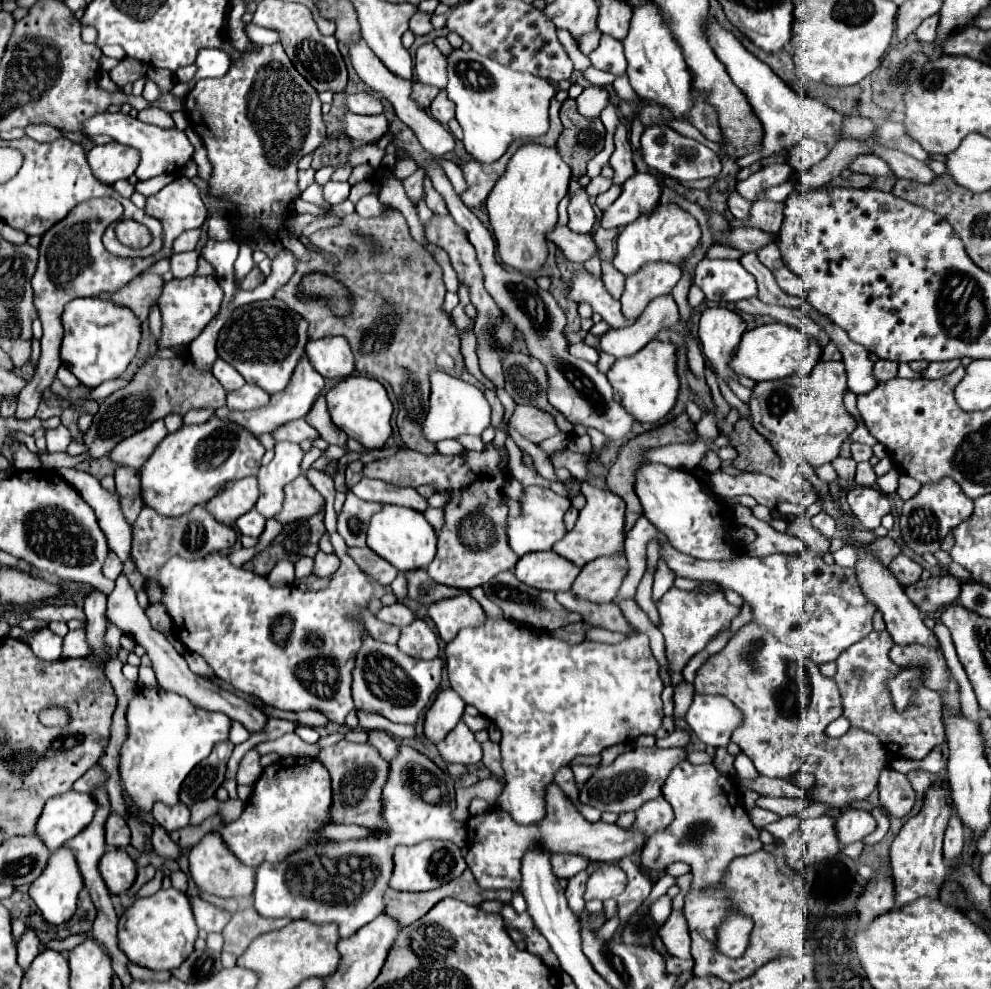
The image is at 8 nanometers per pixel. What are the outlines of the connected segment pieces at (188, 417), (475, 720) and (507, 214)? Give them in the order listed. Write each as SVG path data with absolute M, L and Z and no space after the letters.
M212 409L190 410L190 412L183 417L183 423L185 425L205 423L212 415L214 415L214 410Z
M464 714L464 716L462 716L462 722L464 722L472 732L476 732L476 730L484 730L484 728L490 726L490 724L486 722L484 716L468 716L468 714Z
M524 144L510 158L506 174L496 182L486 198L486 210L496 238L500 262L520 272L536 272L548 256L546 234L558 224L558 202L568 194L572 170L560 158L556 148L540 144Z

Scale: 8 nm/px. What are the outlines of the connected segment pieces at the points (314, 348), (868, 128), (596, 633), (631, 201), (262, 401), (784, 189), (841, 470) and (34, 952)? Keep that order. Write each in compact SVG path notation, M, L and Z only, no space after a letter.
M342 336L312 340L306 346L306 354L324 378L346 378L354 374L354 356L350 344Z
M846 116L844 118L844 132L842 132L842 136L844 138L868 138L868 136L872 136L872 130L876 128L876 124L872 122L872 120L868 120L868 118L862 118L862 116Z
M590 628L590 630L586 632L586 640L598 640L598 642L612 644L612 642L620 642L620 640L624 640L624 636L620 636L618 632L602 630L602 628Z
M650 172L634 174L622 186L618 200L602 212L598 220L600 228L620 228L634 222L642 212L650 212L660 202L660 184L658 178Z
M244 384L240 390L228 394L226 404L232 410L256 410L260 406L266 406L268 398L270 398L270 394L262 388L258 388L256 384Z
M788 180L788 182L784 182L784 184L780 184L780 186L774 186L774 188L770 188L766 194L764 194L764 200L774 200L774 202L782 202L782 200L786 200L792 192L794 192L796 188L794 188L794 182L792 180Z
M838 456L836 460L832 460L832 466L834 466L834 470L838 472L838 476L842 478L842 480L854 480L854 472L856 472L856 462L854 462L854 458L842 458L842 456Z
M26 928L20 942L18 942L18 964L28 970L32 960L40 954L40 938L32 928Z

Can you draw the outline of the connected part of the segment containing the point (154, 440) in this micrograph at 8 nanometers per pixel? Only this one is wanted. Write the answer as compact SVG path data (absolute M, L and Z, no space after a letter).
M156 420L156 424L150 424L140 434L134 434L132 438L118 442L112 448L112 454L108 454L108 458L118 466L138 470L150 458L150 454L166 434L168 430L164 426L164 420Z

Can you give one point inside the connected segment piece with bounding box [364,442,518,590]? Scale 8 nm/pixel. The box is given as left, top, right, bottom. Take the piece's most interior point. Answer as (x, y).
(481, 551)

